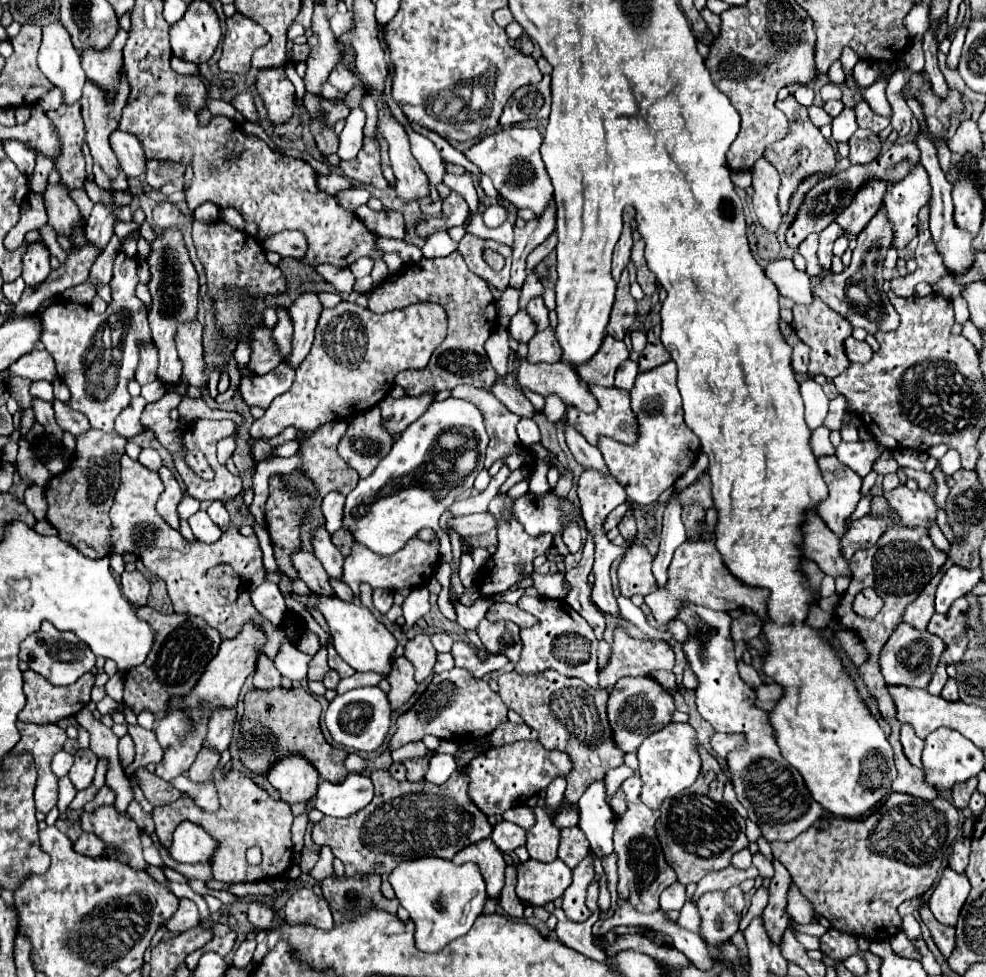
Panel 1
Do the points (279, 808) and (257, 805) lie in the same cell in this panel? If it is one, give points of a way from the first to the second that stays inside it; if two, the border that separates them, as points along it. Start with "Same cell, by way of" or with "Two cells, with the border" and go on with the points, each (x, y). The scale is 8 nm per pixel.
Same cell, by way of (268, 805)

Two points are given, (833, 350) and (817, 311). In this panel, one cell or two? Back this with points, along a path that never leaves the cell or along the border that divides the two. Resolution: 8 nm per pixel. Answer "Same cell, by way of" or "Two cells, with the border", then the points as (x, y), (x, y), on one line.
Same cell, by way of (830, 344), (814, 325)

